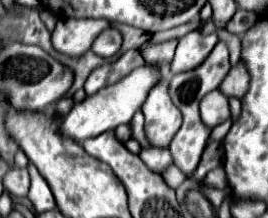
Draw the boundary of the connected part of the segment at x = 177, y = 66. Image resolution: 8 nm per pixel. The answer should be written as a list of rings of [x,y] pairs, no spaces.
[[[191,32],[191,34],[183,36],[177,44],[175,58],[171,62],[171,72],[179,74],[179,72],[185,72],[185,70],[197,68],[207,58],[207,54],[213,50],[213,46],[217,42],[219,42],[217,32],[211,32],[211,34]]]

